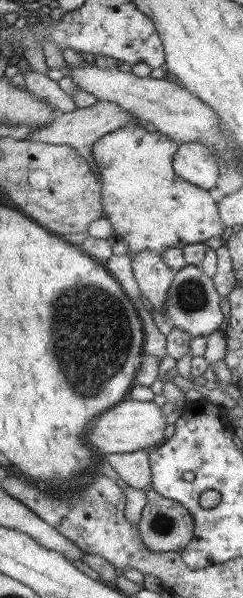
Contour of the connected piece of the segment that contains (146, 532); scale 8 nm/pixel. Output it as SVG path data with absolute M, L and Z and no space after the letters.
M151 488L143 491L146 505L142 508L141 518L137 525L137 533L141 543L150 551L181 552L190 541L193 532L192 516L176 501L166 499Z

